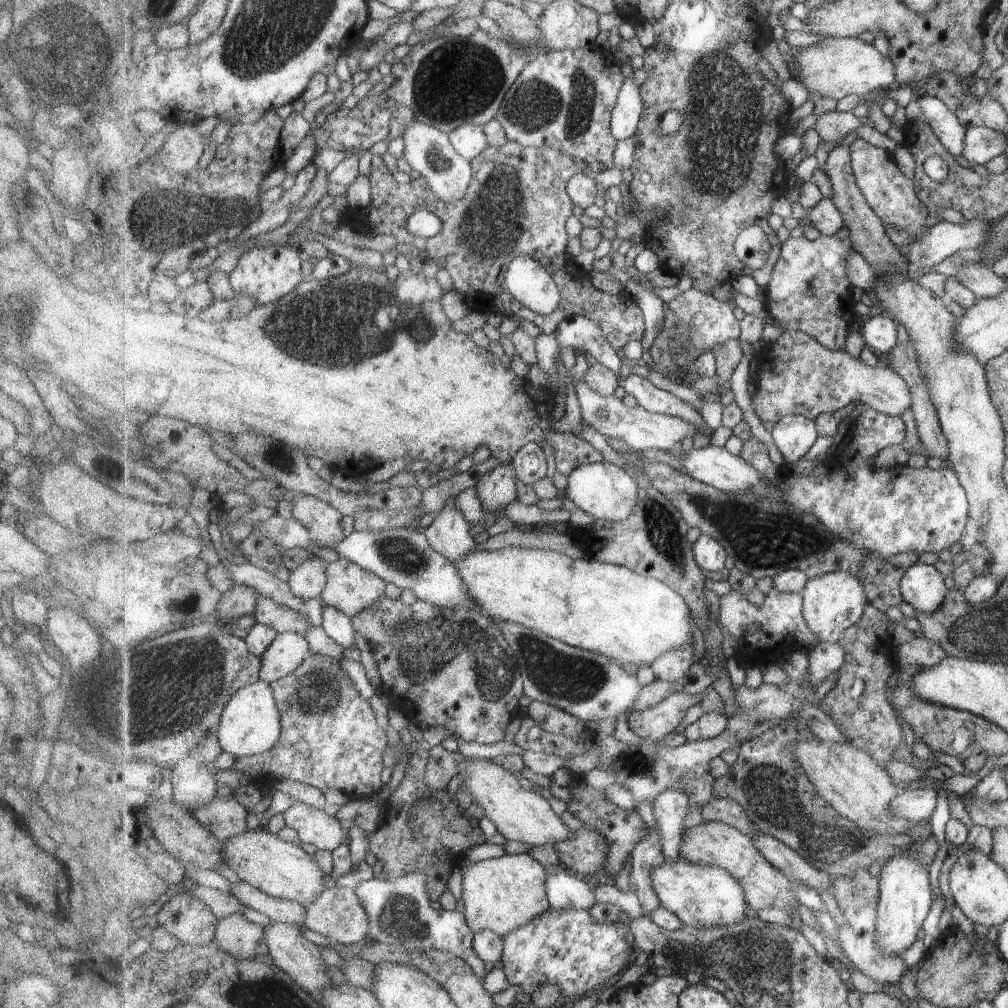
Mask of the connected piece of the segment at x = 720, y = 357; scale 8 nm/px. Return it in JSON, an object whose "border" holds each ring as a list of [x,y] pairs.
{"border":[[[729,340],[725,344],[719,344],[712,351],[716,359],[716,374],[714,380],[717,384],[715,396],[706,394],[702,396],[705,400],[715,400],[721,396],[725,390],[731,390],[731,374],[735,372],[735,368],[739,366],[739,362],[743,360],[743,348],[738,340]]]}

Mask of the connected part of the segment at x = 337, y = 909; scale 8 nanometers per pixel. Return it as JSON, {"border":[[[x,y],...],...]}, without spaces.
{"border":[[[349,887],[328,888],[321,892],[315,900],[305,902],[305,922],[303,925],[309,930],[318,932],[321,936],[331,938],[338,944],[353,944],[353,942],[363,942],[367,939],[369,928],[371,928],[371,918],[361,904],[357,896],[356,889]]]}

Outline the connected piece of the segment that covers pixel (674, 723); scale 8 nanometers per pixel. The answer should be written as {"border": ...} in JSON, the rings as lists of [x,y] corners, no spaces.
{"border":[[[709,687],[698,695],[687,694],[684,691],[676,692],[651,710],[632,712],[626,717],[629,728],[635,734],[650,736],[658,741],[671,734],[683,722],[689,709],[693,706],[699,706],[703,697],[711,689],[715,691],[715,688]]]}

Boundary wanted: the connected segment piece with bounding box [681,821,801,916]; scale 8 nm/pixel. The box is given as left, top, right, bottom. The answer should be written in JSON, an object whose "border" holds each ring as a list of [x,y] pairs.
{"border":[[[703,822],[690,828],[683,836],[681,854],[689,862],[711,868],[724,868],[743,884],[749,905],[755,910],[779,909],[788,916],[796,912],[801,905],[797,892],[793,890],[792,880],[781,869],[776,869],[767,857],[757,848],[752,837],[740,829],[722,822]]]}

